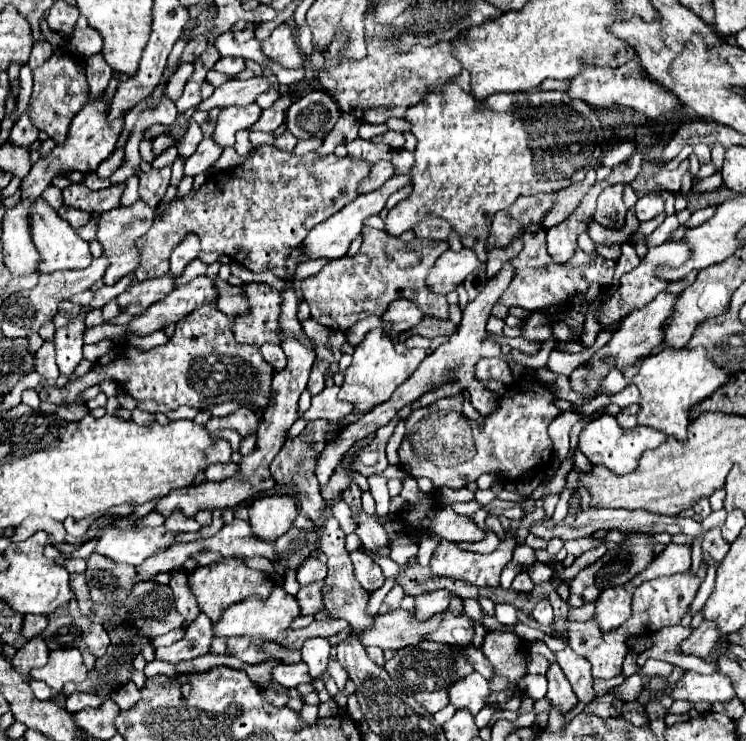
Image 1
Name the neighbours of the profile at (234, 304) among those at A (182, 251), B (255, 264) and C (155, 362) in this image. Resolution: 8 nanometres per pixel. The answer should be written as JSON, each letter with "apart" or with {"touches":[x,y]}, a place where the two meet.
{"A":"apart","B":"apart","C":{"touches":[223,311]}}

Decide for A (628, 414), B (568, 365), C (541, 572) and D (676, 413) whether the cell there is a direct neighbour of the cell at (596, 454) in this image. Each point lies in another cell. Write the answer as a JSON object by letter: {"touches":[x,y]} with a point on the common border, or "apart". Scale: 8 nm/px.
{"A":{"touches":[622,426]},"B":"apart","C":"apart","D":{"touches":[655,428]}}

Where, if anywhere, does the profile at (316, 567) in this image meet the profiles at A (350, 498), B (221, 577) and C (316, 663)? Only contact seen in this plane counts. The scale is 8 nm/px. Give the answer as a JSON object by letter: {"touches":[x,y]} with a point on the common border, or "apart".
{"A":"apart","B":"apart","C":"apart"}

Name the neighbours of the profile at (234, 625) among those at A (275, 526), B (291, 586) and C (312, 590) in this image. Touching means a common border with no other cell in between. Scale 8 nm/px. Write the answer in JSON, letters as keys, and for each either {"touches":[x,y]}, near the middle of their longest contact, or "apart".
{"A":"apart","B":{"touches":[287,592]},"C":{"touches":[297,604]}}

